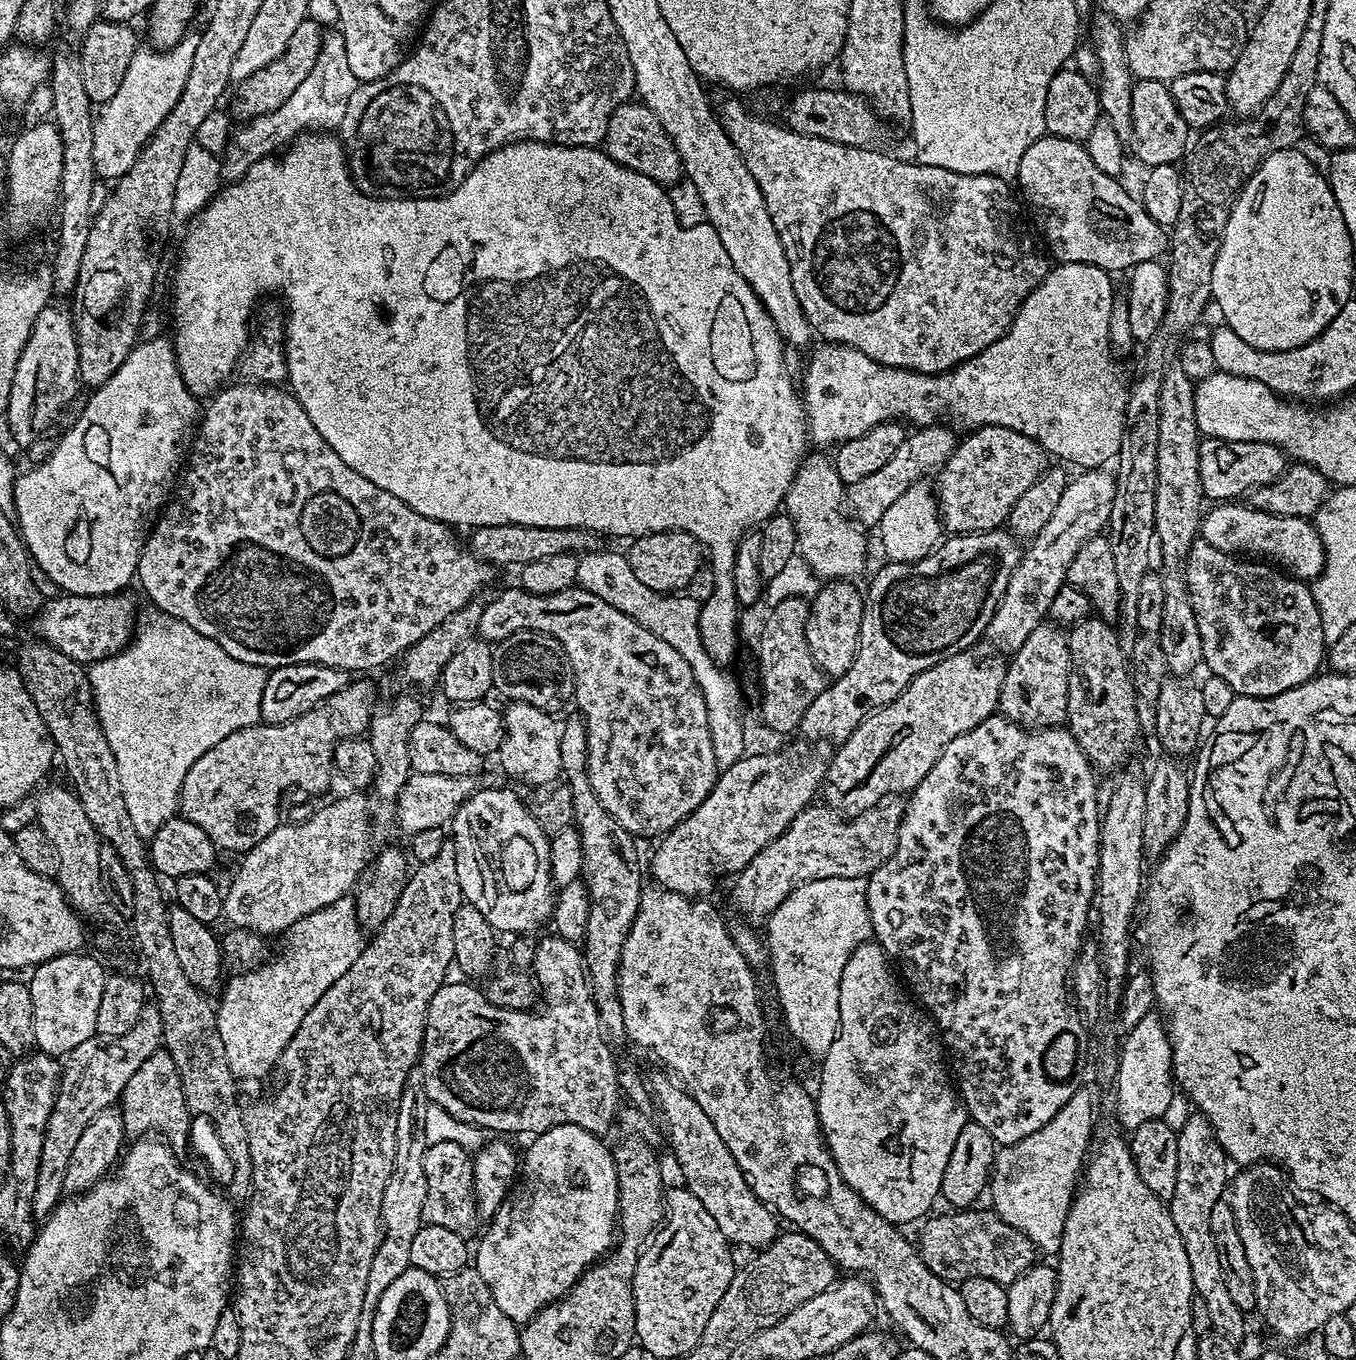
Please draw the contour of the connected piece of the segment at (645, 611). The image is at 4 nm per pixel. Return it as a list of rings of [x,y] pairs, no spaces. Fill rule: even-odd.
[[[623,551],[585,552],[579,557],[577,564],[576,584],[579,587],[590,590],[590,594],[598,594],[598,598],[602,598],[602,602],[610,602],[610,606],[614,606],[614,610],[622,610],[622,614],[626,614],[630,618],[634,618],[634,622],[646,626],[646,630],[650,630],[650,634],[658,634],[658,638],[662,638],[662,642],[674,646],[674,650],[678,650],[678,654],[682,654],[682,658],[686,658],[686,662],[690,662],[690,666],[694,670],[694,678],[702,690],[702,698],[706,698],[706,712],[710,718],[710,736],[711,741],[714,742],[716,764],[721,770],[734,766],[734,762],[738,762],[746,754],[746,748],[744,748],[744,696],[740,693],[739,682],[734,677],[727,676],[724,673],[727,671],[712,660],[704,648],[700,637],[701,601],[695,600],[692,596],[684,596],[688,594],[665,594],[650,590],[650,586],[644,585],[634,575],[634,570],[630,570],[630,562]]]

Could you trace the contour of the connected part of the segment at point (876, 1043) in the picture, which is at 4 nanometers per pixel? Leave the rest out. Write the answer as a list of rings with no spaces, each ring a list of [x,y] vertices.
[[[875,942],[859,944],[854,954],[850,954],[850,962],[846,962],[846,970],[842,970],[838,1010],[840,1011],[840,1032],[834,1038],[828,1053],[822,1057],[821,1064],[824,1065],[820,1068],[820,1089],[815,1089],[814,1092],[816,1113],[820,1119],[820,1129],[824,1131],[824,1142],[832,1151],[832,1157],[842,1178],[854,1191],[860,1193],[861,1198],[868,1203],[868,1207],[897,1226],[905,1226],[904,1224],[910,1223],[911,1220],[923,1221],[933,1211],[931,1210],[932,1203],[940,1196],[942,1174],[946,1170],[946,1162],[950,1162],[950,1150],[954,1150],[954,1142],[958,1142],[958,1133],[962,1131],[962,1126],[970,1123],[968,1109],[964,1107],[964,1101],[960,1099],[957,1089],[951,1083],[947,1084],[947,1080],[950,1080],[950,1072],[945,1064],[946,1049],[936,1022],[909,995],[905,985],[898,979],[888,956],[882,950],[882,946]]]

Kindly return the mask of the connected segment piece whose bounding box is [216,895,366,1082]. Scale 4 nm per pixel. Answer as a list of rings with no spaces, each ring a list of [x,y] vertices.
[[[351,895],[344,896],[338,902],[294,922],[290,930],[292,941],[285,946],[284,953],[277,960],[272,958],[259,968],[241,971],[241,976],[236,976],[229,984],[227,981],[223,985],[224,997],[218,1001],[216,1008],[218,1033],[226,1046],[227,1061],[237,1081],[260,1080],[271,1068],[277,1067],[285,1046],[290,1038],[294,1038],[310,1006],[314,1006],[314,1002],[318,1002],[318,998],[322,998],[322,994],[326,994],[326,990],[330,990],[330,986],[334,986],[334,982],[338,982],[338,978],[342,978],[342,974],[346,974],[346,970],[350,970],[350,966],[358,962],[358,954],[366,943],[366,936],[363,934],[365,935],[356,918],[356,901]]]

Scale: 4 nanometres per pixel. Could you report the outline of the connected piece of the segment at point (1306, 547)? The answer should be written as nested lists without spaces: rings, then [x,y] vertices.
[[[1220,502],[1210,508],[1200,521],[1200,536],[1210,542],[1210,546],[1233,554],[1251,554],[1305,582],[1315,580],[1324,571],[1322,538],[1316,533],[1316,525],[1311,519],[1266,514],[1244,502]]]

